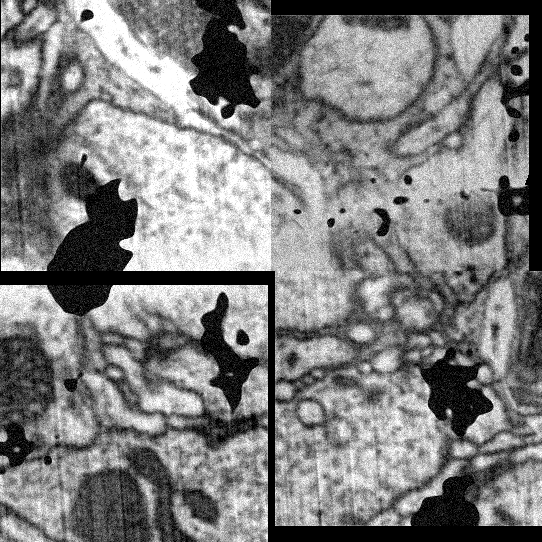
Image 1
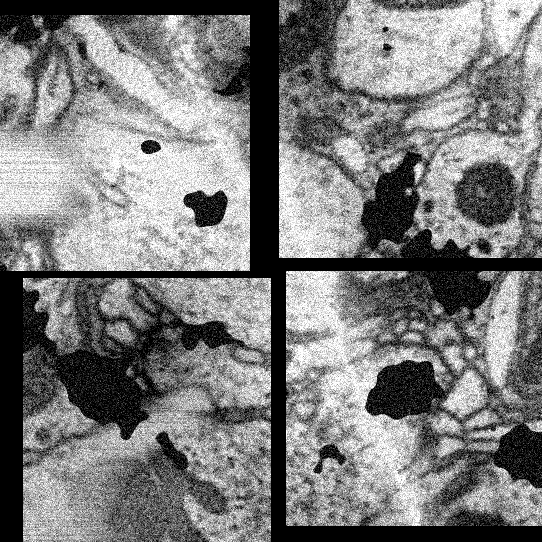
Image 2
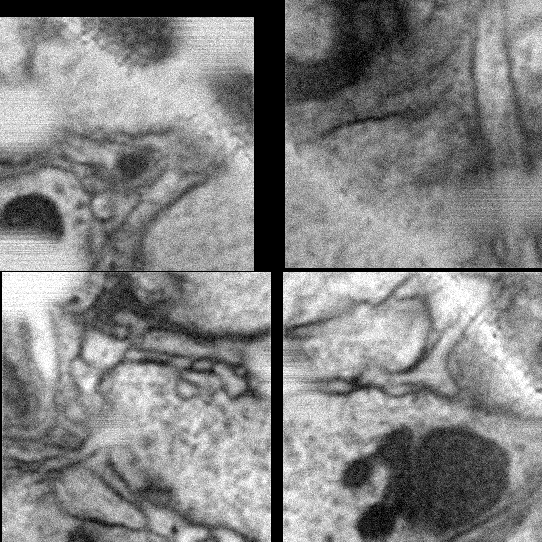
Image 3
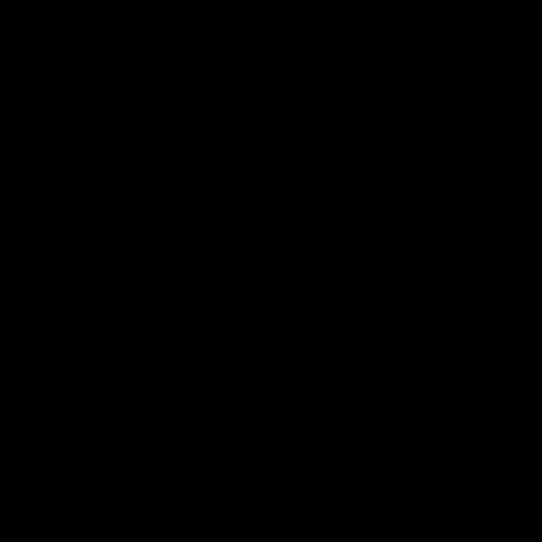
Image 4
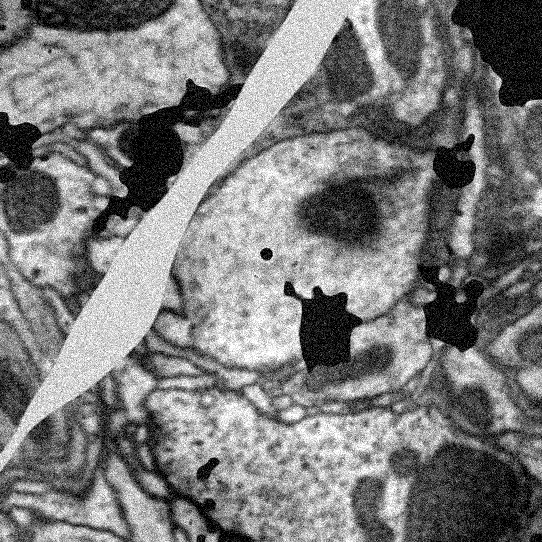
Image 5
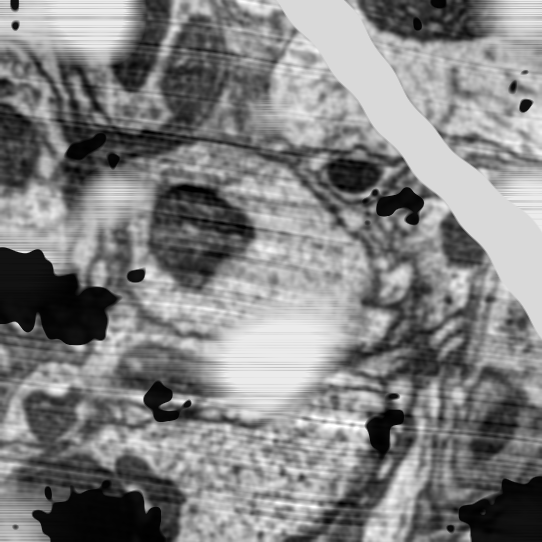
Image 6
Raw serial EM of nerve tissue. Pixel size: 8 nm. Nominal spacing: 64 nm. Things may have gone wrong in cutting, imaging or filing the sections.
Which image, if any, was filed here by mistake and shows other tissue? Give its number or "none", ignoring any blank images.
none

